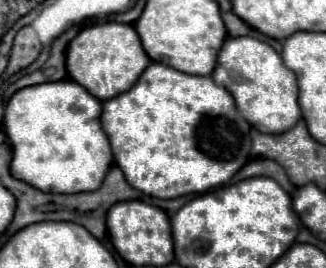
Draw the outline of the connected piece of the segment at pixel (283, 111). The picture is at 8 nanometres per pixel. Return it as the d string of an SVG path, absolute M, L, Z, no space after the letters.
M250 36L228 38L224 48L220 48L212 80L232 92L238 112L264 134L286 132L300 120L296 76L284 66L280 54L276 54L276 50L266 42Z

